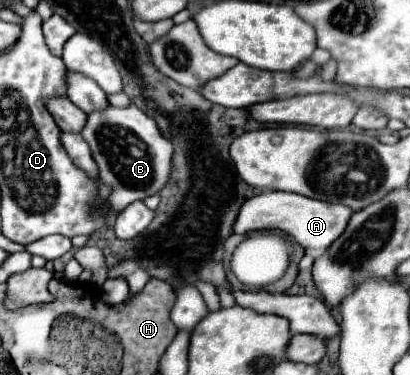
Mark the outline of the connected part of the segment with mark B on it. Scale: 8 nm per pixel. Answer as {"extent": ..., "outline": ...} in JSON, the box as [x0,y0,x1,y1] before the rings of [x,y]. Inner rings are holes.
{"extent":[81,103,173,211],"outline":[[[109,103],[107,109],[87,115],[81,135],[91,147],[101,179],[113,187],[113,193],[107,201],[111,211],[121,211],[133,203],[133,199],[145,199],[153,193],[159,193],[169,181],[173,157],[171,141],[159,133],[155,121],[151,121],[151,117],[147,117],[137,105],[129,103],[127,107],[115,107]]]}

